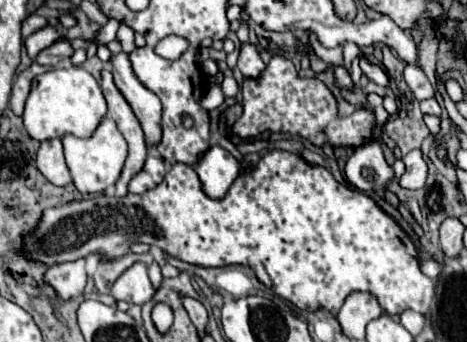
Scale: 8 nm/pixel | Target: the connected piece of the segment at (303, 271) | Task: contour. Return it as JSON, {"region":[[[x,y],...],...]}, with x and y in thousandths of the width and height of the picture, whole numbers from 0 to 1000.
{"region":[[[600,436],[570,447],[544,488],[514,500],[475,582],[450,582],[437,564],[415,488],[398,477],[368,477],[351,529],[304,570],[274,564],[261,582],[214,570],[99,611],[81,675],[60,693],[51,716],[51,746],[99,775],[116,775],[184,751],[214,728],[227,740],[223,757],[240,757],[274,740],[278,716],[296,705],[343,722],[355,746],[407,775],[535,781],[561,833],[617,874],[638,904],[694,904],[715,927],[741,868],[758,851],[801,863],[831,921],[857,921],[869,904],[912,921],[929,874],[929,822],[899,787],[895,722],[797,576],[745,541],[728,541],[698,488],[668,482],[642,453]]]}

